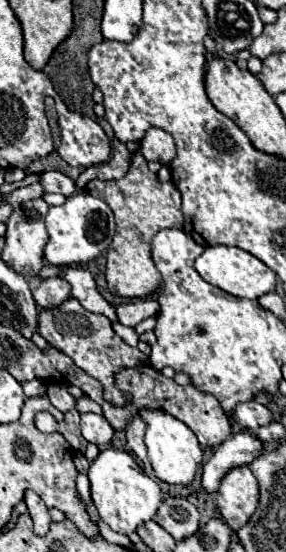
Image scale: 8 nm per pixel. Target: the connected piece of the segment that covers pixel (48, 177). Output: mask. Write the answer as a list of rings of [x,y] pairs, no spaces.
[[[46,171],[40,175],[40,183],[44,187],[44,193],[62,193],[66,197],[78,193],[78,187],[74,185],[74,181],[58,171]]]

